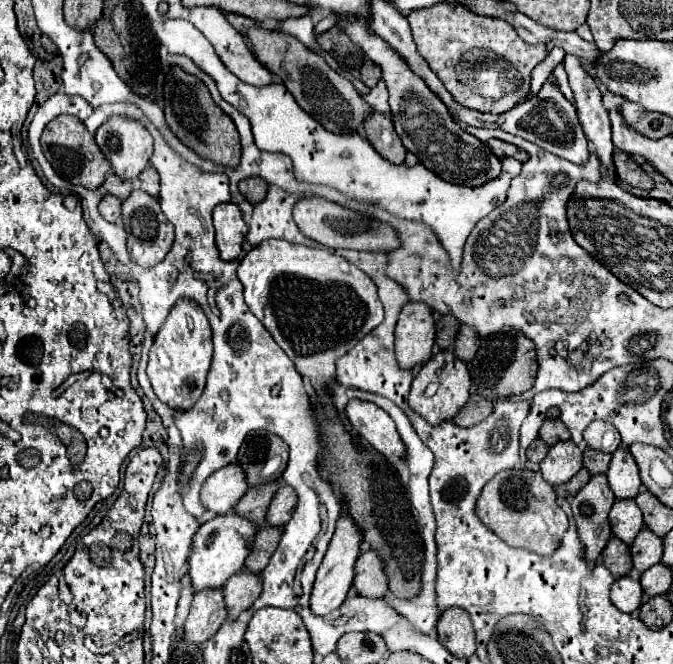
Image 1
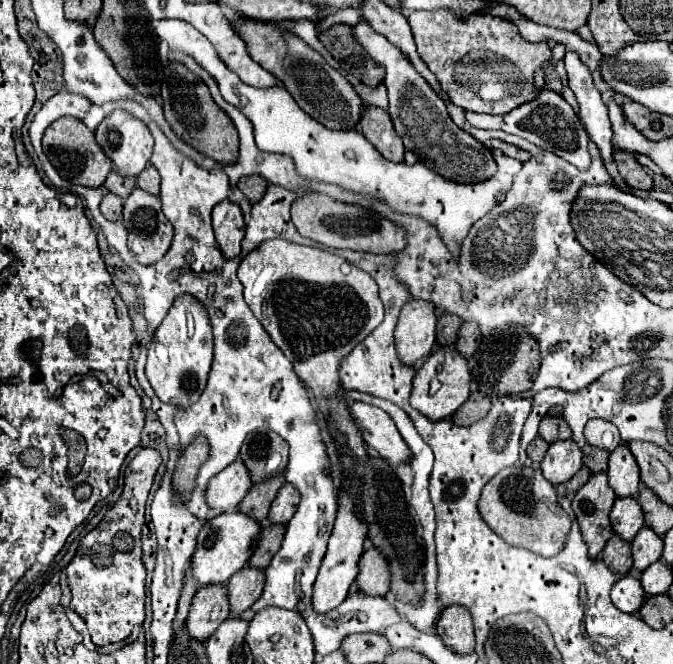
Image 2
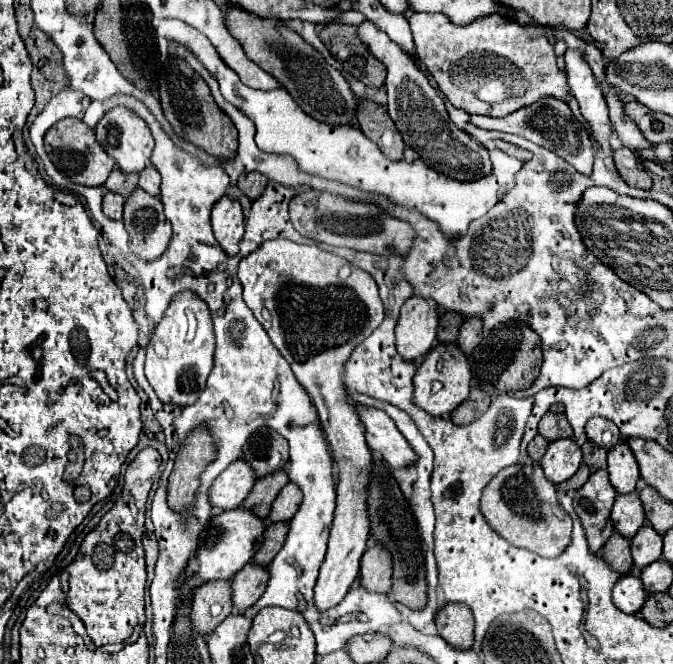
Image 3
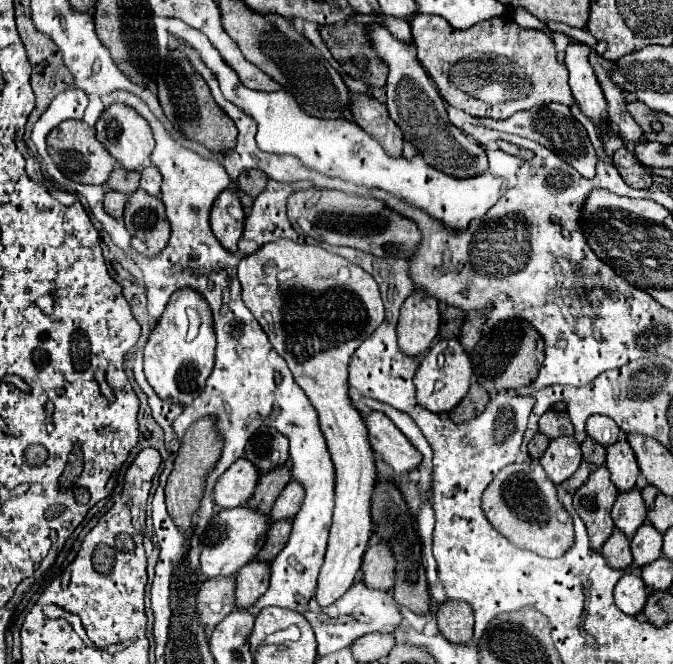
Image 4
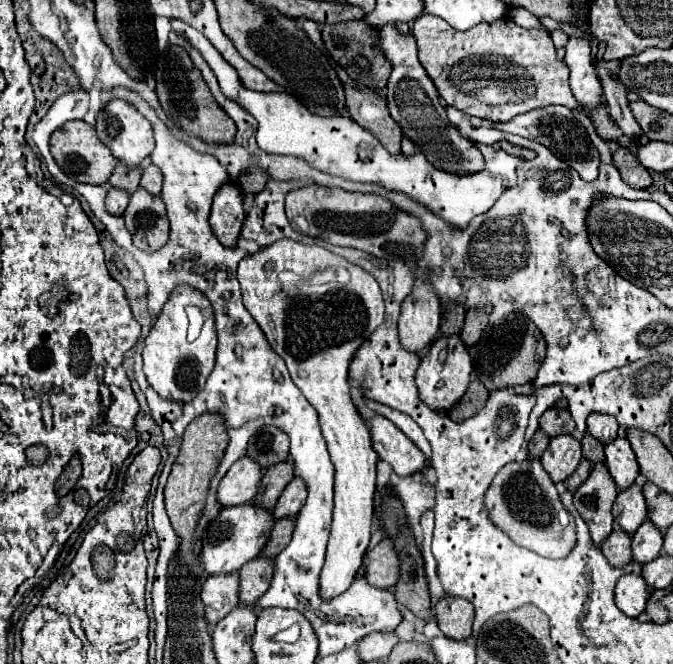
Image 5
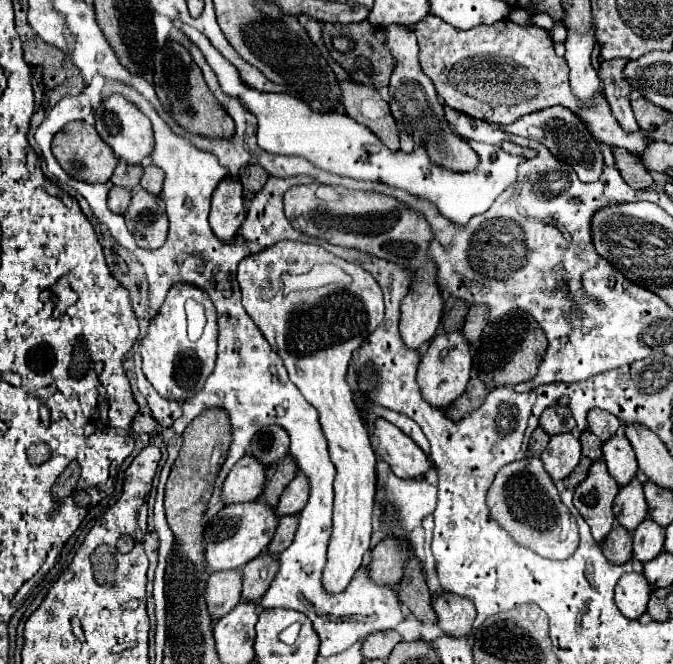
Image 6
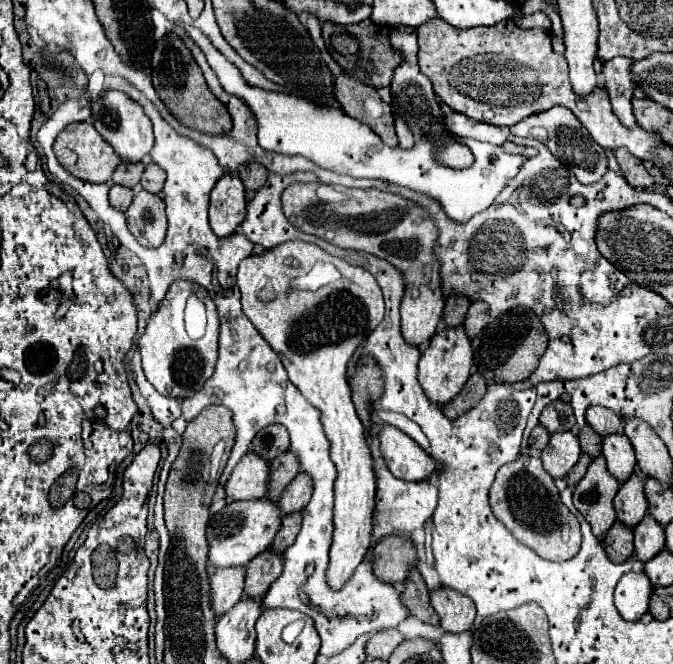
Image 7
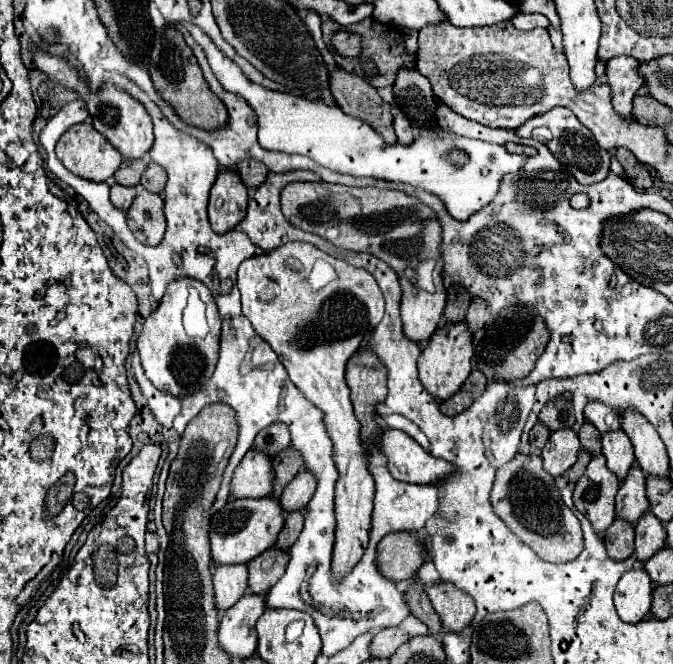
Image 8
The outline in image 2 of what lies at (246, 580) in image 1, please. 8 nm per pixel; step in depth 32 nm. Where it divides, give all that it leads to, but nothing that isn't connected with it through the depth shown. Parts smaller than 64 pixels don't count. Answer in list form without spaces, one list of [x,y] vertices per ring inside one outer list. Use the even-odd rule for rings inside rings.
[[[244,566],[228,580],[228,598],[230,598],[230,616],[240,616],[248,610],[264,590],[264,570]]]

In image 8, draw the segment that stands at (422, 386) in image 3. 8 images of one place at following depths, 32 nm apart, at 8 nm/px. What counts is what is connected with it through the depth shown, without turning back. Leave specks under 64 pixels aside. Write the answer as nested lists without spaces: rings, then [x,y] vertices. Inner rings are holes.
[[[448,322],[442,328],[438,328],[432,336],[428,346],[422,350],[418,358],[418,376],[422,386],[436,398],[446,400],[454,392],[460,390],[462,382],[468,378],[472,370],[472,356],[474,356],[474,344],[472,344],[472,332],[468,330],[466,322]]]

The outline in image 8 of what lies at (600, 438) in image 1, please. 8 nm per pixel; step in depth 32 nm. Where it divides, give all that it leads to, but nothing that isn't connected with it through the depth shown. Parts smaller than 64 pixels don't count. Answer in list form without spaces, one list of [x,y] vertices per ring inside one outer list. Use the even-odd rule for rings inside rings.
[[[592,402],[584,408],[584,416],[588,422],[592,422],[600,432],[618,430],[620,428],[620,416],[612,406],[606,406],[602,402]]]

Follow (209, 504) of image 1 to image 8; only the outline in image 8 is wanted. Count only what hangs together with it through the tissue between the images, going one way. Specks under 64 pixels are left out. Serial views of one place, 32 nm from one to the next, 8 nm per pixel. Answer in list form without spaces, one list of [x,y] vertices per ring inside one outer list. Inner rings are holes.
[[[254,448],[246,452],[232,478],[232,498],[264,498],[274,488],[272,460]]]

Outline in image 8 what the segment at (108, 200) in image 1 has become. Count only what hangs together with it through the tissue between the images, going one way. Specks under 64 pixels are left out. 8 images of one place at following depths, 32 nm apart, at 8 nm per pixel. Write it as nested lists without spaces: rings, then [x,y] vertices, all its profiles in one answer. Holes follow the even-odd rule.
[[[112,184],[112,188],[110,188],[110,200],[112,200],[112,204],[116,204],[116,208],[120,208],[124,212],[130,208],[132,200],[136,198],[136,194],[138,194],[138,190],[134,186]]]

